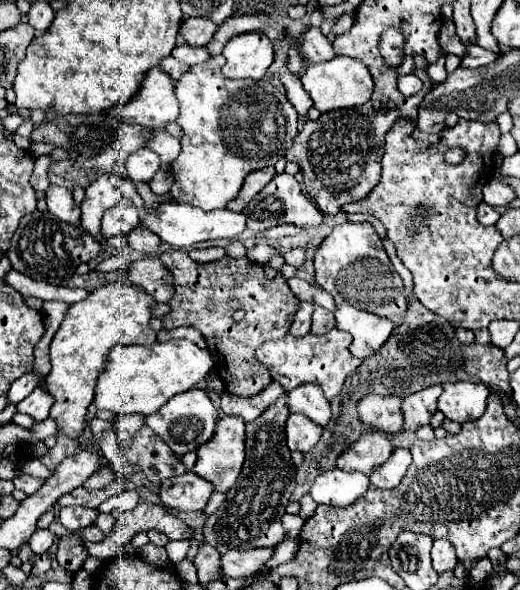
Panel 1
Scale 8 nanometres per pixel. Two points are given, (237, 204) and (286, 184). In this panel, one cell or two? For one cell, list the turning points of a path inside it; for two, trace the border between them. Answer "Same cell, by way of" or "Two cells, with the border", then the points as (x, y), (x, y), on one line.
Two cells, with the border (243, 212), (243, 209), (265, 188), (265, 185), (276, 174)

